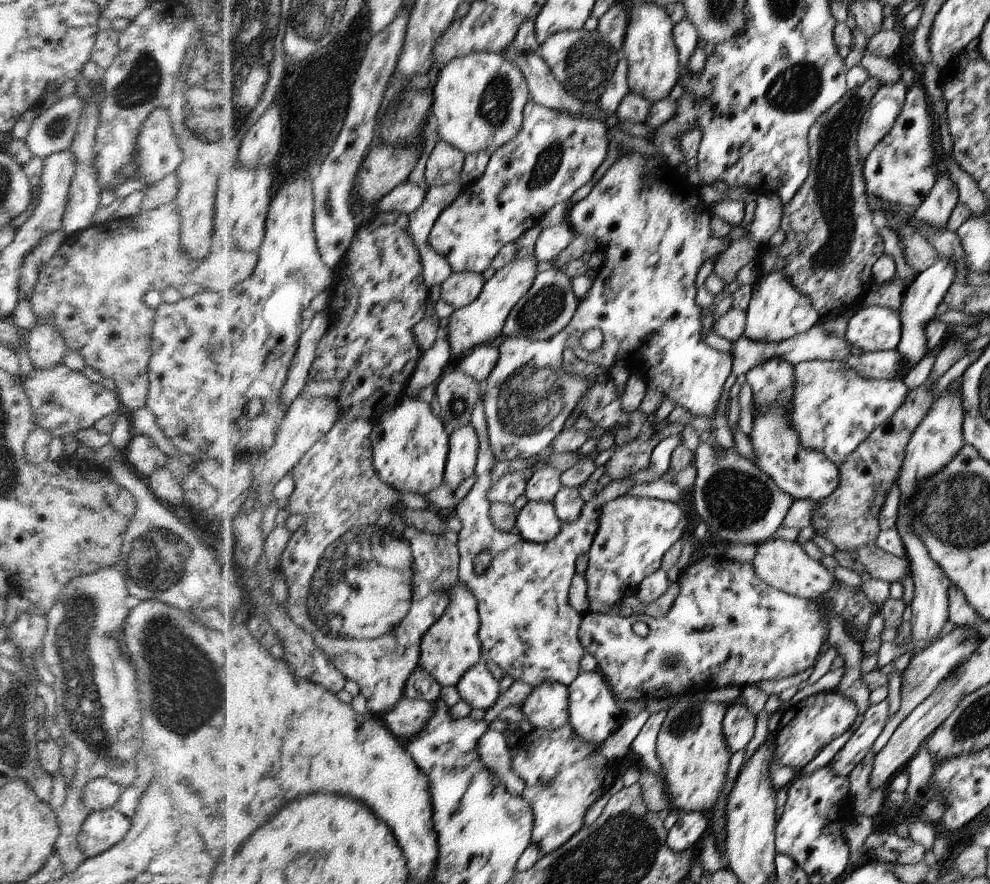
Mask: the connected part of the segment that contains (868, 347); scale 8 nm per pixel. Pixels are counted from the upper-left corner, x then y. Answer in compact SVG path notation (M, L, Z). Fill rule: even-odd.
M874 305L857 312L845 330L850 346L862 351L893 351L904 334L901 313L889 307Z

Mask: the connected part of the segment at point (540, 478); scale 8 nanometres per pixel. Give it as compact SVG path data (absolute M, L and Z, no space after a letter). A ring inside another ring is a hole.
M546 467L527 479L524 496L527 500L537 503L552 503L561 490L561 472L554 467Z

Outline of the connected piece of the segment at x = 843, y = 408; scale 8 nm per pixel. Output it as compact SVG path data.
M811 360L793 365L796 387L789 417L801 443L825 452L838 466L869 438L878 426L892 418L908 398L903 379L866 379L842 361Z

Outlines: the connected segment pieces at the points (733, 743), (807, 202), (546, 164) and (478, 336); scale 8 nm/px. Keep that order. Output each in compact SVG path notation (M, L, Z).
M742 699L732 703L724 718L724 733L729 749L732 752L745 750L756 726L756 715L748 710Z
M870 76L857 89L849 89L838 102L829 108L813 124L810 134L812 160L810 174L805 184L792 200L783 206L781 229L785 231L784 241L773 249L763 249L759 256L759 268L764 273L780 271L784 273L794 288L814 300L814 308L822 314L830 314L828 304L858 304L860 296L870 290L873 264L884 252L883 240L873 221L873 212L869 204L869 192L863 177L863 162L859 157L857 143L860 121L872 100L874 93L881 87L877 76Z
M530 98L524 108L524 123L518 136L505 147L494 151L482 176L442 213L430 237L430 243L453 266L454 272L482 274L497 258L501 248L508 242L515 242L524 230L532 228L550 208L558 202L568 204L570 197L579 188L592 180L608 154L609 130L602 121L588 119L583 115L570 116L549 109Z
M534 254L529 258L514 259L498 270L490 280L485 281L476 300L464 308L455 309L448 325L454 363L460 361L476 345L492 344L502 337L502 326L504 326L510 310L528 292L538 274L537 262Z

